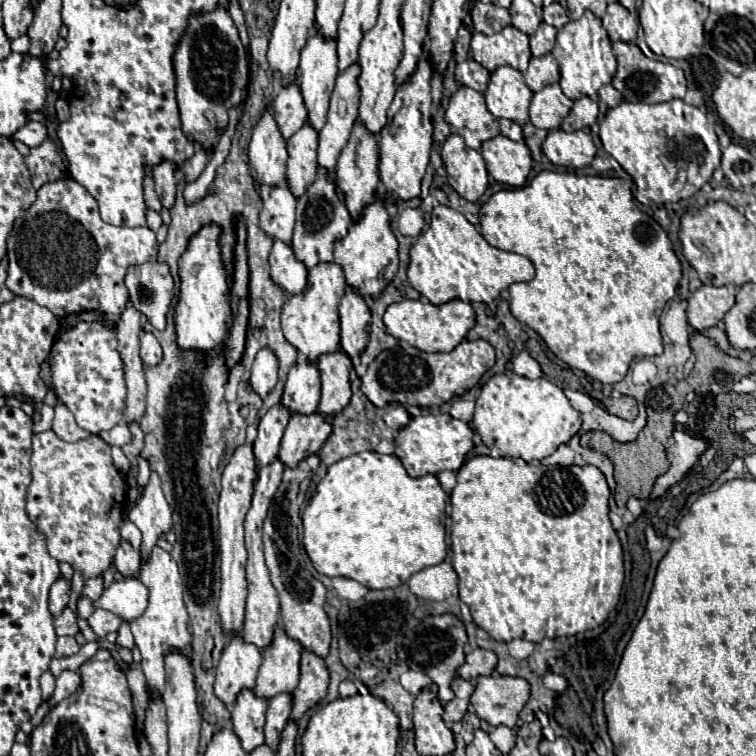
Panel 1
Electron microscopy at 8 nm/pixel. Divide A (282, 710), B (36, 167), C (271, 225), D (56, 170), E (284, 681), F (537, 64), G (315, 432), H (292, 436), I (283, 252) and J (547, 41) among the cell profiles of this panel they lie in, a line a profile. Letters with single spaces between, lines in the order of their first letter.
A
B D
C
E
F
G H
I
J

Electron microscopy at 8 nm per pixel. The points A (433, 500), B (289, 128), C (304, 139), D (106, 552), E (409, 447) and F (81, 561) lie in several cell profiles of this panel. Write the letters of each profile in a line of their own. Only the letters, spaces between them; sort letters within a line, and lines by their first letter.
A
B
C
D F
E

